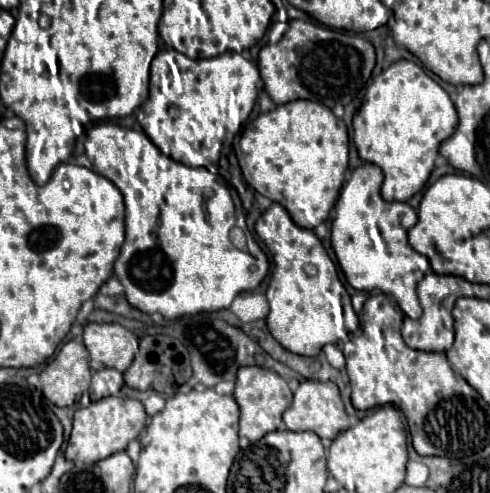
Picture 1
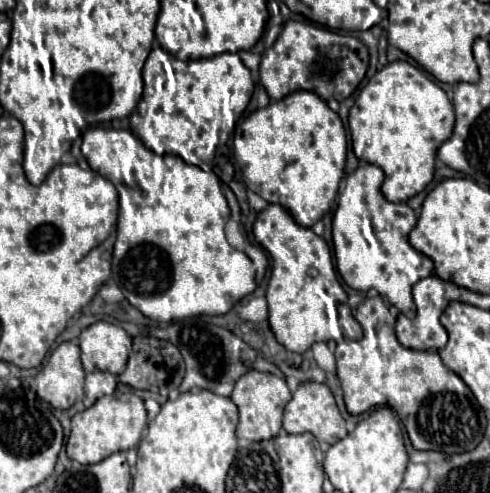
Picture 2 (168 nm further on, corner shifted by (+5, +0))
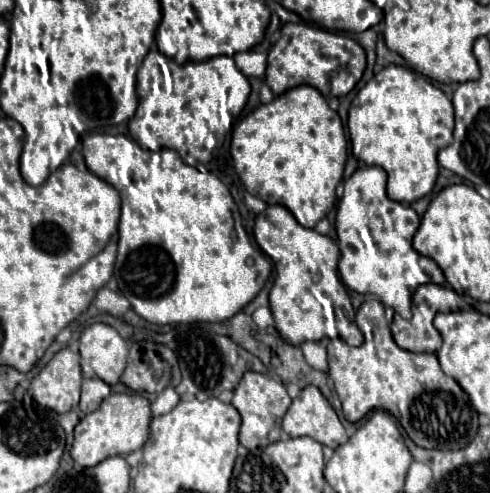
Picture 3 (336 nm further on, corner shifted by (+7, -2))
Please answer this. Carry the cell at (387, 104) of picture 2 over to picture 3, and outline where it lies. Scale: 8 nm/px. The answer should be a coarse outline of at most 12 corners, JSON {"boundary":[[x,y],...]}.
{"boundary":[[388,65],[348,111],[354,157],[388,197],[432,191],[452,101]]}

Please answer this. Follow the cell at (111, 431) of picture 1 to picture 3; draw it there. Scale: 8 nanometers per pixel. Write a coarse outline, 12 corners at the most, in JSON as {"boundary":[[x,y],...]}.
{"boundary":[[112,393],[74,429],[82,467],[128,455],[148,439],[150,401]]}

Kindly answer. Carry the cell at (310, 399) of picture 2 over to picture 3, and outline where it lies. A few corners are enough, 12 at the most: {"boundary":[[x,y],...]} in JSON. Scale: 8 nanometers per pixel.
{"boundary":[[314,385],[282,419],[288,437],[330,449],[348,441],[336,411]]}

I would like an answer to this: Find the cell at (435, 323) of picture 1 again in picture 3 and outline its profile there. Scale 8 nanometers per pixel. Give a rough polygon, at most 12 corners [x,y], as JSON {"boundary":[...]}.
{"boundary":[[424,283],[412,296],[412,319],[394,315],[396,344],[436,353],[440,311],[472,307],[454,289]]}

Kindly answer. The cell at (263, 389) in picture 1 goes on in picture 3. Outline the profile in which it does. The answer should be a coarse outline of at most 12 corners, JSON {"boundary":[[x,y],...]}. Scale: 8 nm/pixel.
{"boundary":[[244,373],[232,405],[240,443],[264,447],[282,433],[292,399],[280,379]]}

